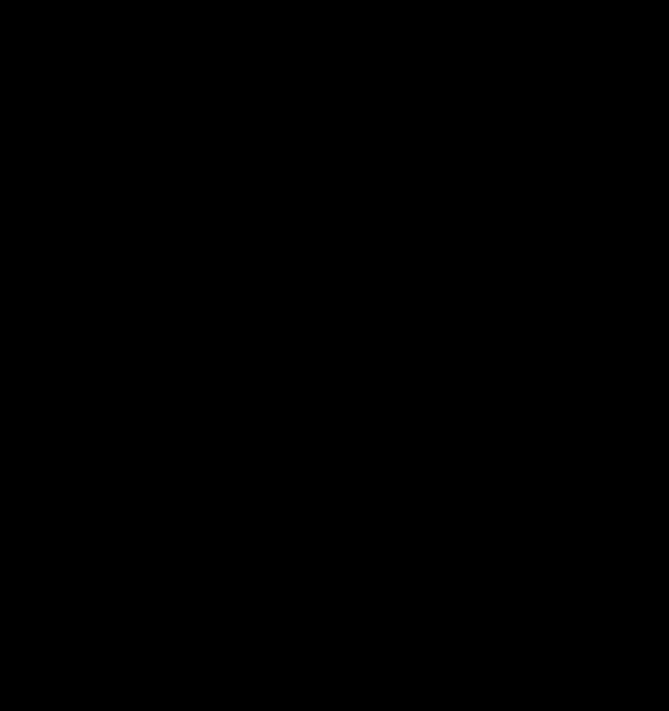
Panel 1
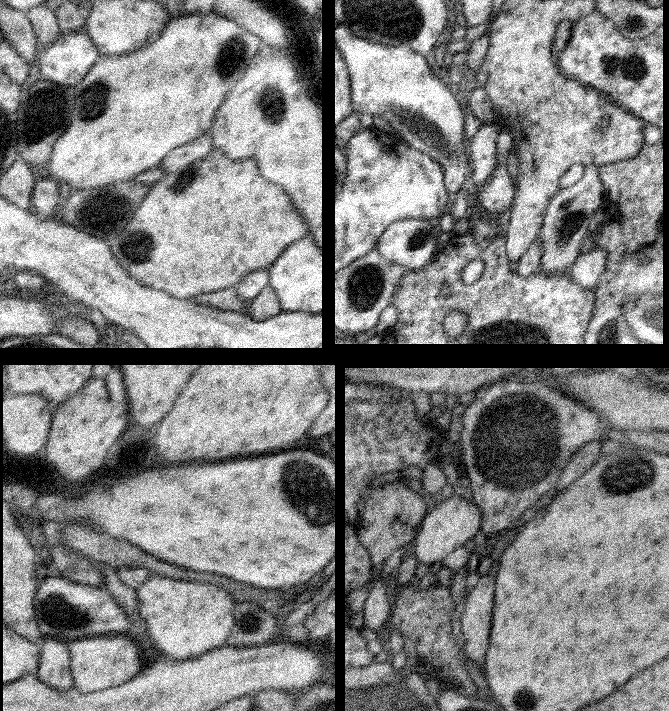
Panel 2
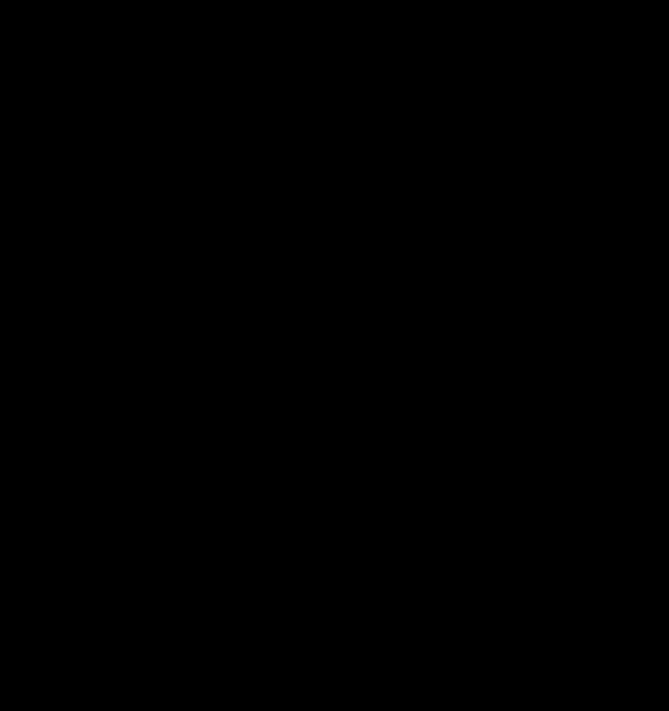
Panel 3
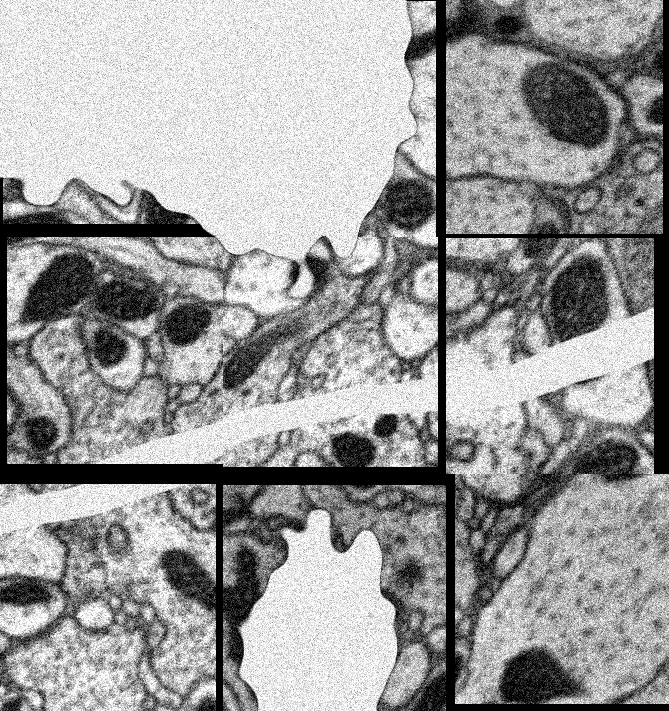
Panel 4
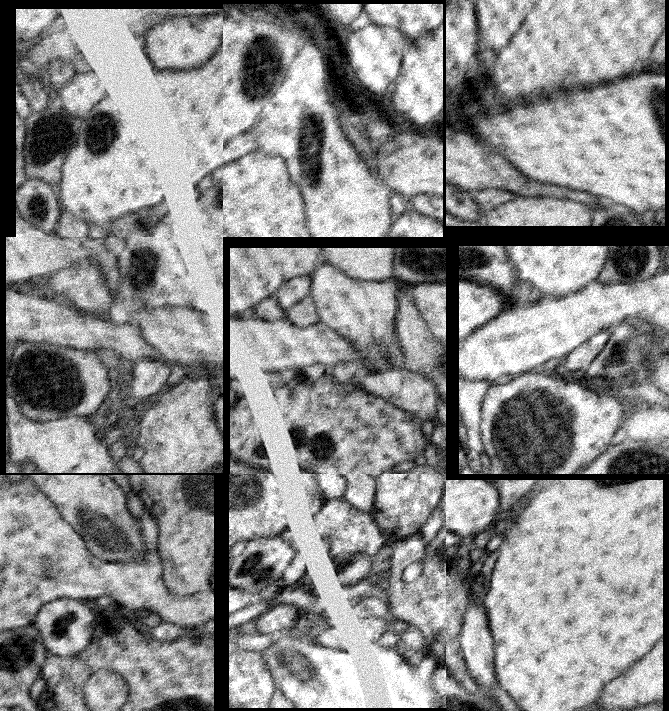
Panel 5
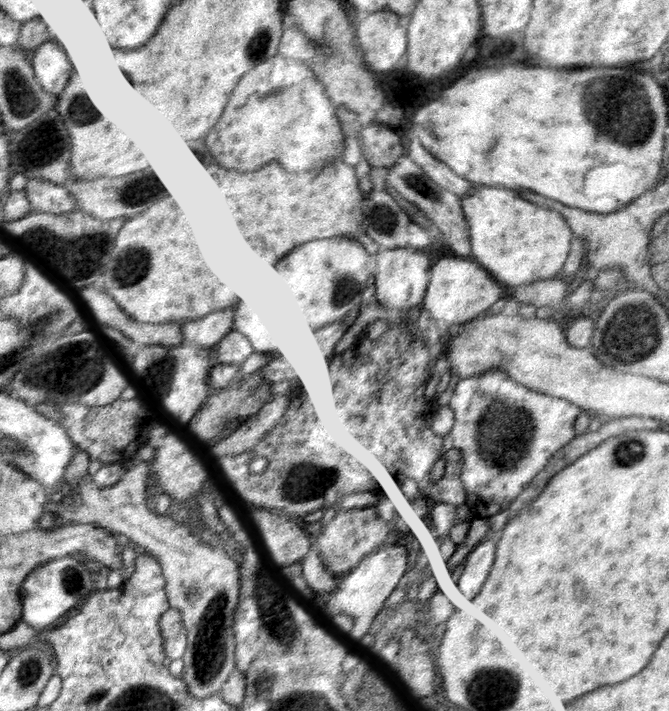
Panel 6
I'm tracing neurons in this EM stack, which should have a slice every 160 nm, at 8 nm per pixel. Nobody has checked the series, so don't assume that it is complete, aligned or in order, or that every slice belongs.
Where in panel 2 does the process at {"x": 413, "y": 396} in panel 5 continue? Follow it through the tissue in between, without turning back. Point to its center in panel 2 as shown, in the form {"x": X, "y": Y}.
{"x": 635, "y": 19}

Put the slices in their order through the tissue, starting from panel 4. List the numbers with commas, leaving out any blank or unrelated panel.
4, 6, 2, 5

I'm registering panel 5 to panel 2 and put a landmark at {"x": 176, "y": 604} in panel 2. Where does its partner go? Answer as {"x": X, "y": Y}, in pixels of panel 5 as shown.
{"x": 523, "y": 220}

